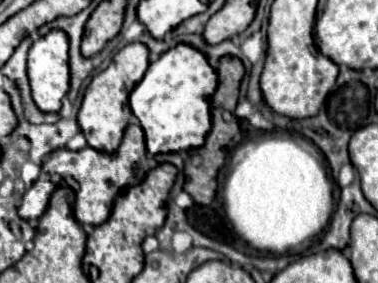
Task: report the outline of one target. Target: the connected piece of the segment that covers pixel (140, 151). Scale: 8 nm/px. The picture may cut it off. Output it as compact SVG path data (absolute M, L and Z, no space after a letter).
M129 125L125 129L123 141L115 153L101 153L91 147L85 147L81 151L69 151L69 149L57 149L51 153L51 157L43 163L45 173L55 173L59 177L73 177L79 183L79 191L75 197L73 217L81 225L97 227L103 221L107 221L115 195L129 185L135 185L137 179L131 173L131 167L137 163L143 171L147 171L147 149L145 149L145 135L139 125Z

